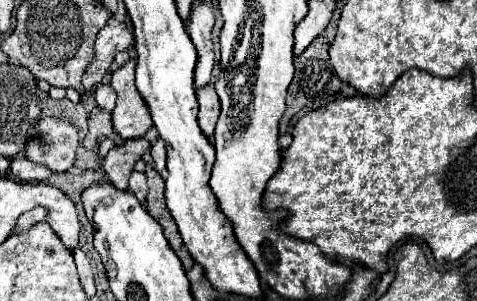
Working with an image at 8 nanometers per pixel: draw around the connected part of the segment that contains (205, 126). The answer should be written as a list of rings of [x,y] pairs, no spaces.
[[[214,82],[198,88],[196,96],[198,96],[198,106],[200,106],[198,124],[200,124],[202,132],[204,132],[208,138],[212,138],[216,120],[218,120],[218,116],[220,116],[220,100],[218,100]]]

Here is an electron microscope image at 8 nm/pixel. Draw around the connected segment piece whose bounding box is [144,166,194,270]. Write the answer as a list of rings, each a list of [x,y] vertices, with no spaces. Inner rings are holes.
[[[146,166],[144,170],[146,174],[146,180],[148,180],[148,196],[146,196],[146,210],[148,214],[164,228],[164,236],[166,240],[170,242],[172,250],[178,254],[178,258],[182,260],[184,264],[184,270],[190,270],[190,266],[194,264],[190,252],[186,250],[186,246],[182,244],[182,238],[178,234],[178,228],[174,224],[174,218],[170,216],[168,208],[166,208],[166,202],[164,202],[164,180],[162,176],[152,168],[152,166]]]

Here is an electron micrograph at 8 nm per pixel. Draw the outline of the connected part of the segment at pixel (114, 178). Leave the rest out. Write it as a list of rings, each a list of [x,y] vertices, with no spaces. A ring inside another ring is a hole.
[[[136,138],[136,140],[126,140],[120,146],[114,146],[108,156],[104,158],[104,170],[110,178],[110,182],[120,188],[126,190],[128,188],[128,178],[130,172],[134,170],[136,160],[150,148],[150,142],[144,138]]]

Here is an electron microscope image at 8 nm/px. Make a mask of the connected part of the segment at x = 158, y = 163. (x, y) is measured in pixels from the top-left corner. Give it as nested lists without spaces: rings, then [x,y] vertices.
[[[160,138],[152,144],[152,160],[154,160],[154,168],[158,172],[166,170],[166,150],[164,150],[164,144]]]

